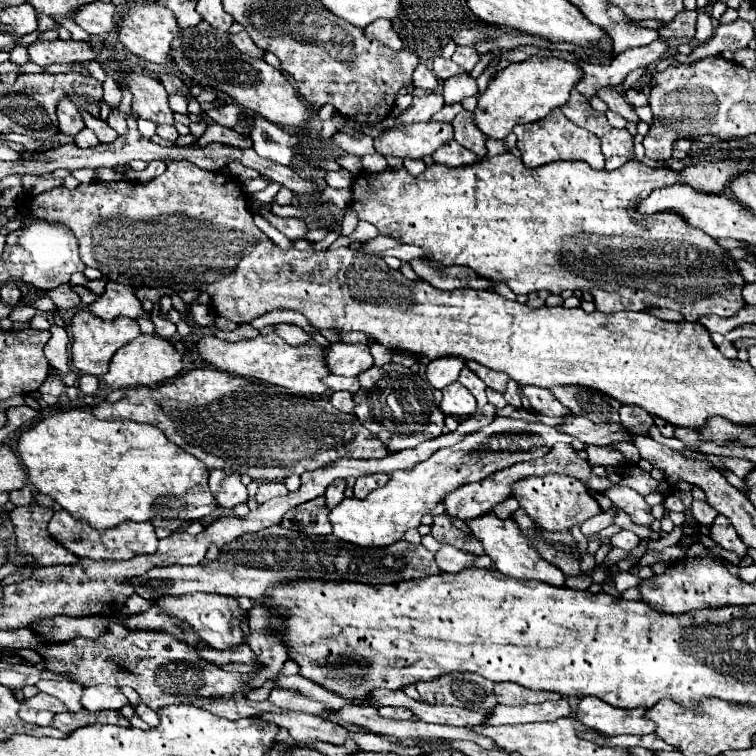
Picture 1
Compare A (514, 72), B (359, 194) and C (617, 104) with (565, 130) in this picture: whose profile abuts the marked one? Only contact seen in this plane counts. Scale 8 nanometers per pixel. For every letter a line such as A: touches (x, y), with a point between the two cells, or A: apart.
A: touches (537, 120)
B: touches (558, 161)
C: apart

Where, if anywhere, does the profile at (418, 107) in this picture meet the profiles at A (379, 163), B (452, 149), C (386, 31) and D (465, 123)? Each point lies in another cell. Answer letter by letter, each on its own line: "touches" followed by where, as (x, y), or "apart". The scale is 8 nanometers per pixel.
A: apart
B: apart
C: apart
D: apart

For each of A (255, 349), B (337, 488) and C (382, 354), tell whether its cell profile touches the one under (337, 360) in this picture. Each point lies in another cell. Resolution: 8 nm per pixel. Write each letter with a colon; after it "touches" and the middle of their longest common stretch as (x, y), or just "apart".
A: touches (326, 361)
B: apart
C: touches (371, 355)

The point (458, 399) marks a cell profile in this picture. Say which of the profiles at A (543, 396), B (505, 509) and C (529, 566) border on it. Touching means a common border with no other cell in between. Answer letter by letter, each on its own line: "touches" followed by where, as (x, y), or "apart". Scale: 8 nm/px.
A: apart
B: apart
C: apart

